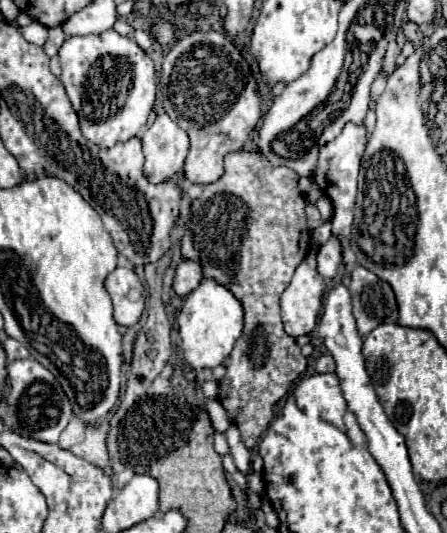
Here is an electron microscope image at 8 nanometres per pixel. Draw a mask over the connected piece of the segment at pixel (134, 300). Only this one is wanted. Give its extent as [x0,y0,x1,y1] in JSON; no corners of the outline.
[104,267,144,327]

